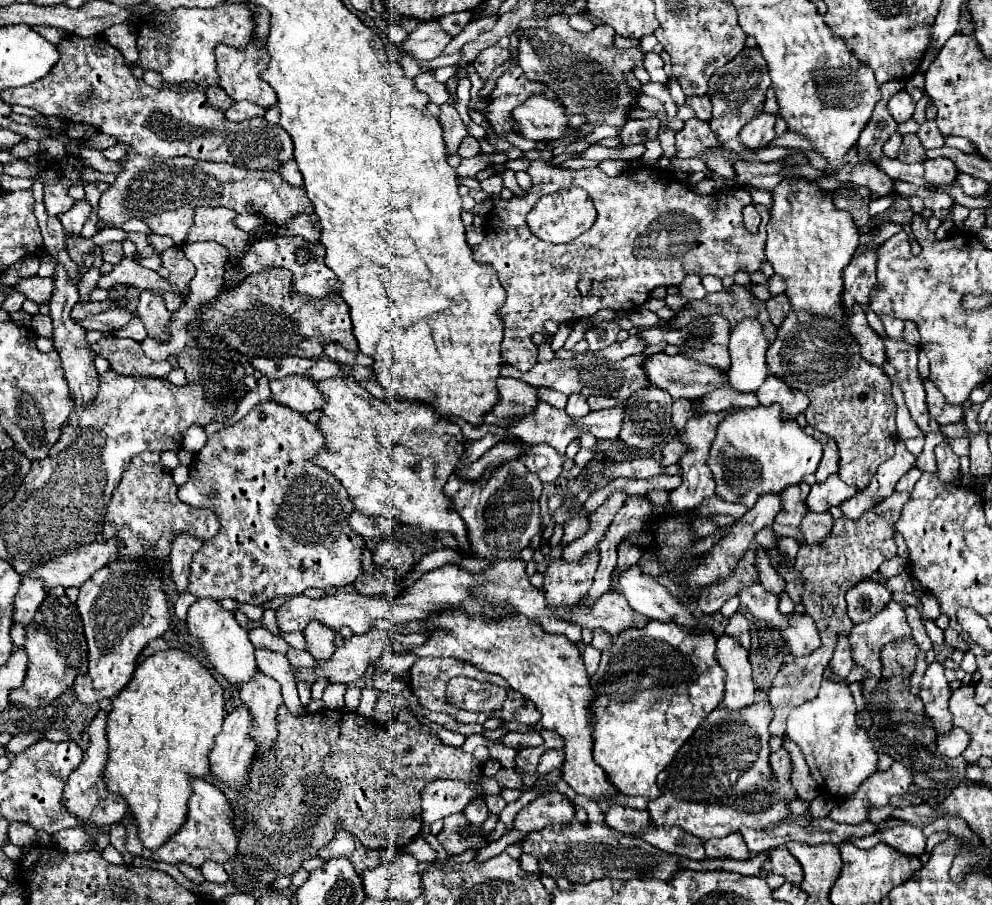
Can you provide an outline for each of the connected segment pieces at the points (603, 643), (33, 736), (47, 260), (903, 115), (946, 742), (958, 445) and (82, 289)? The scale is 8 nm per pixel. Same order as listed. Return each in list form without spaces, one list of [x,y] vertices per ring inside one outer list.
[[[596,628],[596,630],[594,630],[592,646],[594,646],[594,648],[598,648],[598,650],[602,650],[602,648],[606,648],[606,646],[610,644],[610,640],[612,640],[612,636],[610,636],[608,632],[604,632],[602,628]]]
[[[30,732],[30,734],[22,734],[22,736],[14,736],[6,746],[4,746],[4,752],[22,752],[24,748],[28,748],[30,744],[38,742],[40,740],[40,732]]]
[[[48,255],[40,260],[40,266],[37,275],[40,277],[51,277],[55,269],[55,260]]]
[[[906,90],[894,94],[890,100],[888,100],[888,110],[892,114],[892,118],[900,124],[900,122],[906,122],[912,118],[912,112],[914,112],[914,102],[910,98],[910,94]]]
[[[952,728],[948,734],[936,734],[936,746],[938,746],[938,752],[942,756],[948,756],[948,758],[956,758],[964,752],[964,748],[968,746],[968,740],[970,736],[962,730],[962,728]]]
[[[967,434],[957,439],[948,439],[953,452],[959,457],[969,456],[969,439]]]
[[[90,268],[84,276],[82,276],[82,282],[78,286],[78,292],[80,292],[80,302],[86,302],[86,298],[90,296],[90,292],[96,288],[96,282],[100,280],[100,268]]]

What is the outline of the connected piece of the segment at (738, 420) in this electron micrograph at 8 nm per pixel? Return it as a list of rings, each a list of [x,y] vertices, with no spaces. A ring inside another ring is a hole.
[[[772,404],[744,408],[736,414],[728,414],[718,426],[708,466],[716,480],[716,494],[722,500],[742,502],[752,508],[762,494],[776,494],[784,490],[784,486],[800,484],[806,474],[816,472],[820,458],[822,444],[816,438],[808,436],[796,420],[784,420],[782,408],[778,408],[778,404]],[[718,450],[724,450],[724,456],[720,460],[714,460]]]

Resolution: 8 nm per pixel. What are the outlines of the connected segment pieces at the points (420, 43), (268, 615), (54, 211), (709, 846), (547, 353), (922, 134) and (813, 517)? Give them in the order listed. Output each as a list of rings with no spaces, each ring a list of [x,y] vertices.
[[[422,22],[404,42],[402,50],[414,54],[420,60],[430,60],[430,52],[440,56],[440,52],[450,42],[450,36],[440,28],[438,22]]]
[[[267,609],[264,611],[263,618],[260,621],[263,628],[270,630],[273,634],[279,634],[280,630],[276,624],[276,617],[275,617],[276,610],[274,609]]]
[[[66,176],[56,178],[54,182],[46,182],[44,186],[44,206],[50,216],[62,216],[74,206],[74,198],[68,194],[68,188],[72,186],[72,180]]]
[[[730,832],[724,838],[718,840],[706,840],[704,842],[706,848],[706,858],[734,858],[734,860],[746,860],[750,858],[750,852],[740,836],[740,832]]]
[[[548,334],[542,344],[538,344],[538,362],[550,362],[554,358],[550,342],[552,342],[552,334]]]
[[[926,120],[922,126],[920,126],[920,130],[918,130],[918,134],[916,134],[920,140],[922,140],[922,144],[930,150],[930,148],[942,148],[944,146],[944,136],[942,136],[942,132],[938,130],[938,126],[934,124],[934,120]]]
[[[806,510],[804,518],[802,518],[800,526],[798,526],[800,532],[802,532],[802,536],[804,536],[804,544],[816,544],[816,542],[820,542],[830,532],[832,522],[834,522],[834,518],[828,512],[816,514],[812,510]]]

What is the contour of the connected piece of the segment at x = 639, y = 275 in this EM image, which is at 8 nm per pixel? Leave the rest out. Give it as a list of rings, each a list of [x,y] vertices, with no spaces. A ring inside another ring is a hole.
[[[534,160],[528,168],[528,174],[532,176],[532,188],[528,188],[528,194],[524,198],[514,196],[512,200],[502,202],[498,200],[498,194],[494,194],[494,208],[486,222],[486,240],[474,248],[476,262],[490,264],[498,272],[500,284],[506,290],[506,302],[500,308],[500,318],[504,324],[502,358],[510,362],[512,366],[516,366],[520,372],[526,372],[536,364],[532,334],[544,332],[546,320],[570,322],[582,316],[596,314],[604,306],[614,308],[614,310],[634,310],[634,306],[644,304],[650,292],[658,286],[680,284],[690,274],[696,274],[696,276],[712,274],[718,278],[734,276],[738,270],[746,270],[748,274],[752,274],[760,270],[760,262],[764,260],[766,224],[770,220],[770,212],[766,210],[766,206],[756,204],[756,210],[762,216],[762,224],[756,234],[750,234],[742,222],[742,208],[752,204],[752,196],[746,188],[732,188],[730,192],[700,196],[692,188],[686,188],[684,182],[676,180],[662,168],[628,168],[622,174],[610,178],[602,174],[598,168],[562,170],[542,160]],[[572,186],[584,188],[588,196],[596,202],[598,218],[594,226],[582,236],[578,236],[576,240],[572,240],[570,244],[542,242],[526,226],[526,214],[542,196],[558,192],[562,188],[572,188]],[[586,274],[592,276],[592,288],[588,296],[582,296],[576,284]]]

